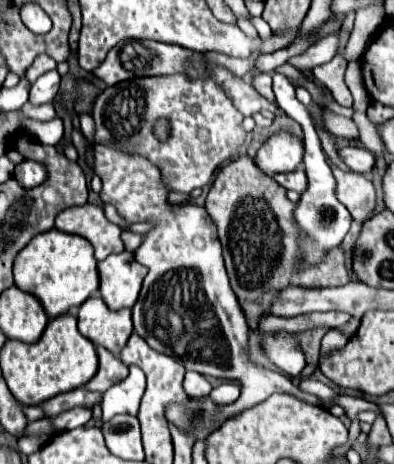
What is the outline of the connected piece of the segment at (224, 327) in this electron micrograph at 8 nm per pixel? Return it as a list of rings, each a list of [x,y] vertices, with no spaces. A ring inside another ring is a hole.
[[[95,144],[93,146],[93,170],[103,180],[103,188],[99,192],[103,202],[113,204],[127,222],[153,222],[155,224],[155,228],[145,234],[143,244],[135,250],[137,262],[141,262],[149,270],[145,280],[143,280],[139,300],[133,306],[135,332],[141,338],[145,338],[145,342],[149,342],[149,346],[153,350],[159,350],[159,352],[175,358],[187,370],[195,370],[195,372],[211,370],[211,372],[215,372],[215,376],[227,376],[229,380],[241,382],[243,392],[237,398],[237,402],[229,404],[229,406],[215,408],[213,428],[219,428],[227,418],[243,412],[245,408],[251,408],[251,406],[263,402],[263,398],[269,398],[275,392],[289,392],[289,394],[295,394],[297,398],[303,398],[309,404],[319,404],[317,396],[301,392],[291,382],[289,376],[285,376],[281,372],[271,372],[267,368],[261,368],[247,358],[249,326],[247,326],[247,320],[245,320],[245,316],[243,316],[243,312],[237,304],[237,298],[235,298],[231,286],[229,286],[229,278],[227,278],[227,272],[225,272],[223,256],[221,256],[221,244],[219,244],[219,238],[217,238],[217,228],[215,228],[213,220],[209,218],[207,210],[199,208],[195,204],[185,204],[181,208],[171,208],[171,204],[167,202],[167,192],[169,190],[161,184],[159,170],[141,156],[123,154],[123,152],[117,152],[117,150],[109,148],[109,146]]]

